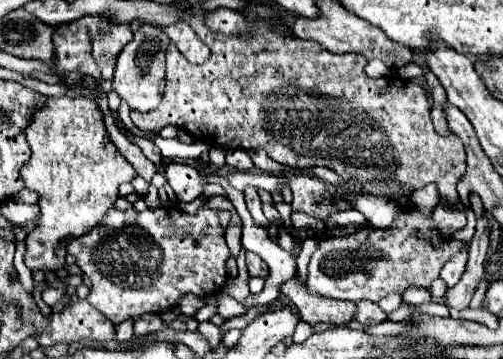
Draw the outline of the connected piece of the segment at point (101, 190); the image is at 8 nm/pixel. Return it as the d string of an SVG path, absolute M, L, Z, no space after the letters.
M81 95L73 99L47 97L31 113L31 123L25 127L31 157L19 171L27 189L39 193L41 207L39 227L25 239L25 265L31 271L61 269L67 255L67 251L61 251L63 241L89 233L117 201L119 185L137 175L133 165L111 141L103 117L97 101Z

